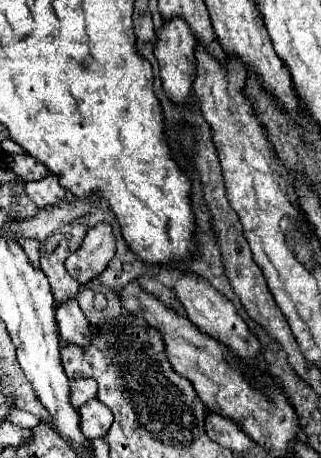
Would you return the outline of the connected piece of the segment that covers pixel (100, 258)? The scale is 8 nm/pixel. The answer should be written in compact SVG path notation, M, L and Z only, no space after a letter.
M96 225L88 229L78 251L66 259L68 261L66 269L76 281L88 283L106 269L114 253L116 245L110 225Z

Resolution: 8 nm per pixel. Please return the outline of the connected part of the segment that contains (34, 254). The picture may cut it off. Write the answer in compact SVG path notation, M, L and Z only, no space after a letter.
M18 237L18 243L20 243L22 249L28 253L30 261L32 261L34 265L38 265L38 259L40 259L40 241L38 241L36 237L30 237L30 239Z

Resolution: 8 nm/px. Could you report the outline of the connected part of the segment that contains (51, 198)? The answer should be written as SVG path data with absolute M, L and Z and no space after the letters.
M48 173L44 179L34 181L34 183L26 183L26 193L32 197L32 201L36 203L38 209L50 207L50 205L58 205L64 199L64 189L58 183L58 177Z

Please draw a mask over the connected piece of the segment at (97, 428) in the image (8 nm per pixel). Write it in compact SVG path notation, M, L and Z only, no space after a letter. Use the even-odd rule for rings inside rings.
M92 399L88 403L84 403L80 409L80 427L82 433L88 439L96 439L96 437L104 437L112 425L112 413L110 409L100 403L98 399Z

